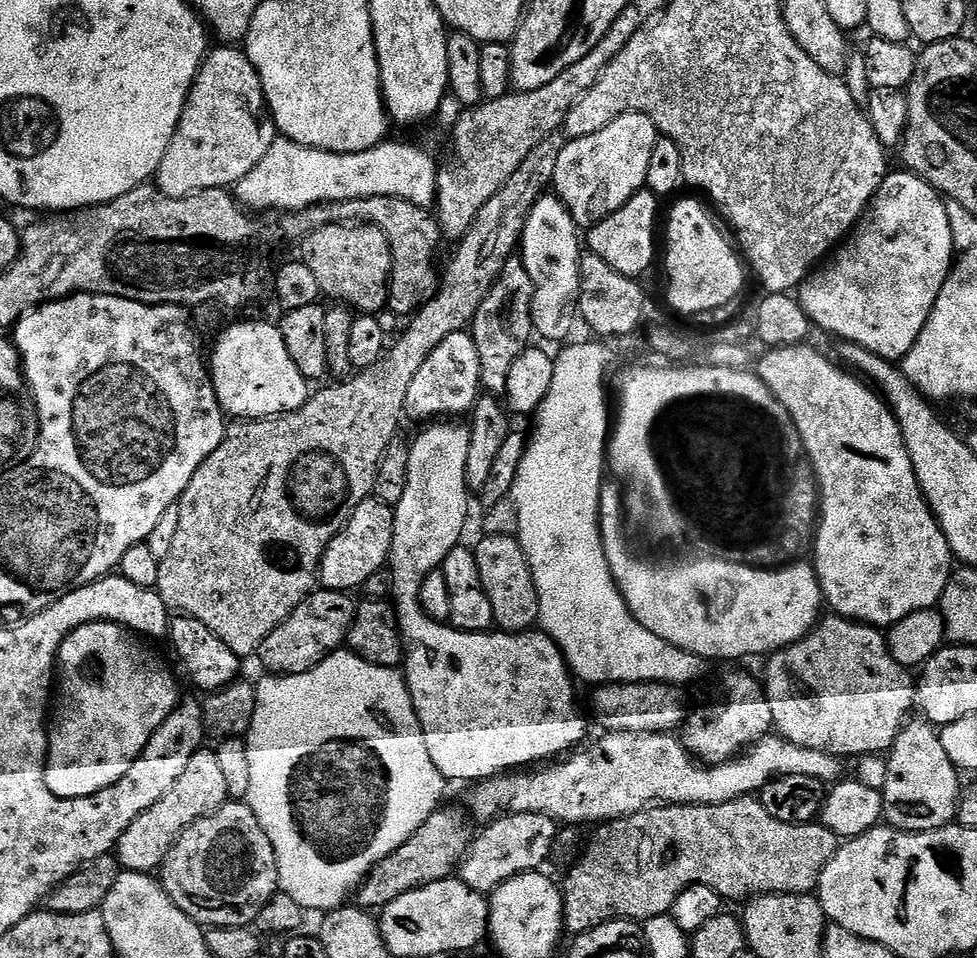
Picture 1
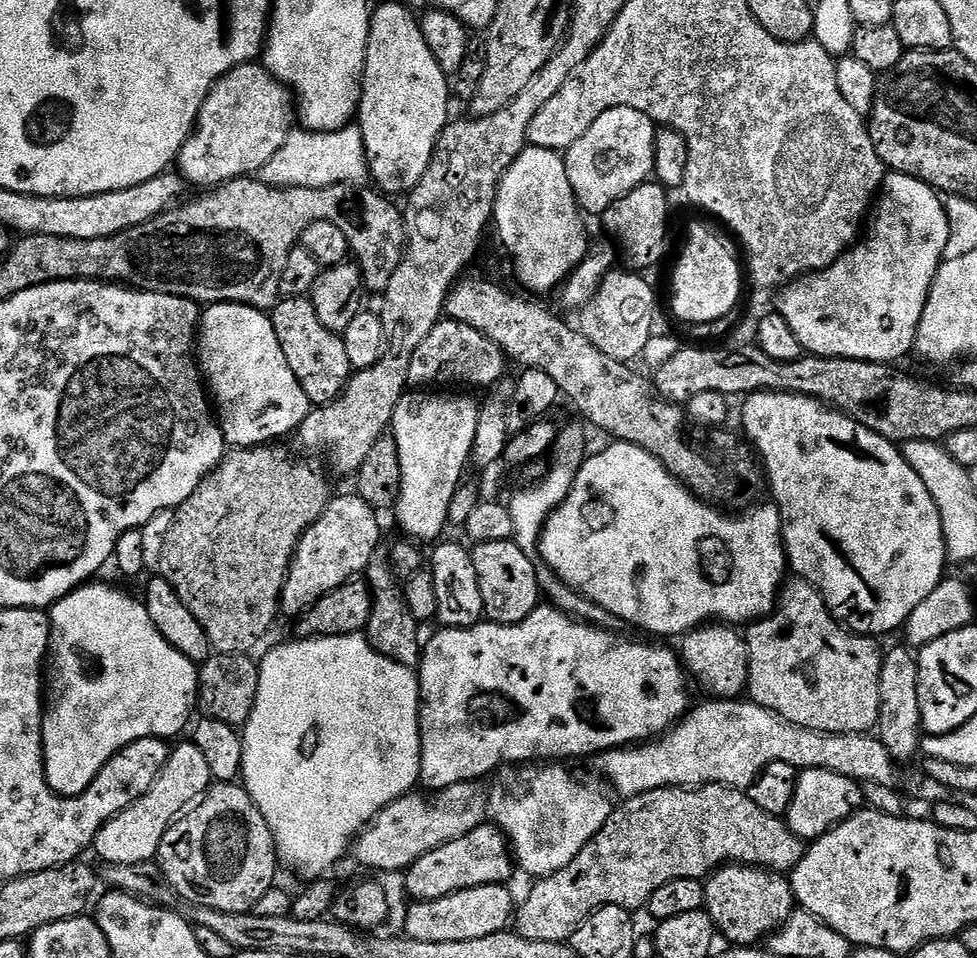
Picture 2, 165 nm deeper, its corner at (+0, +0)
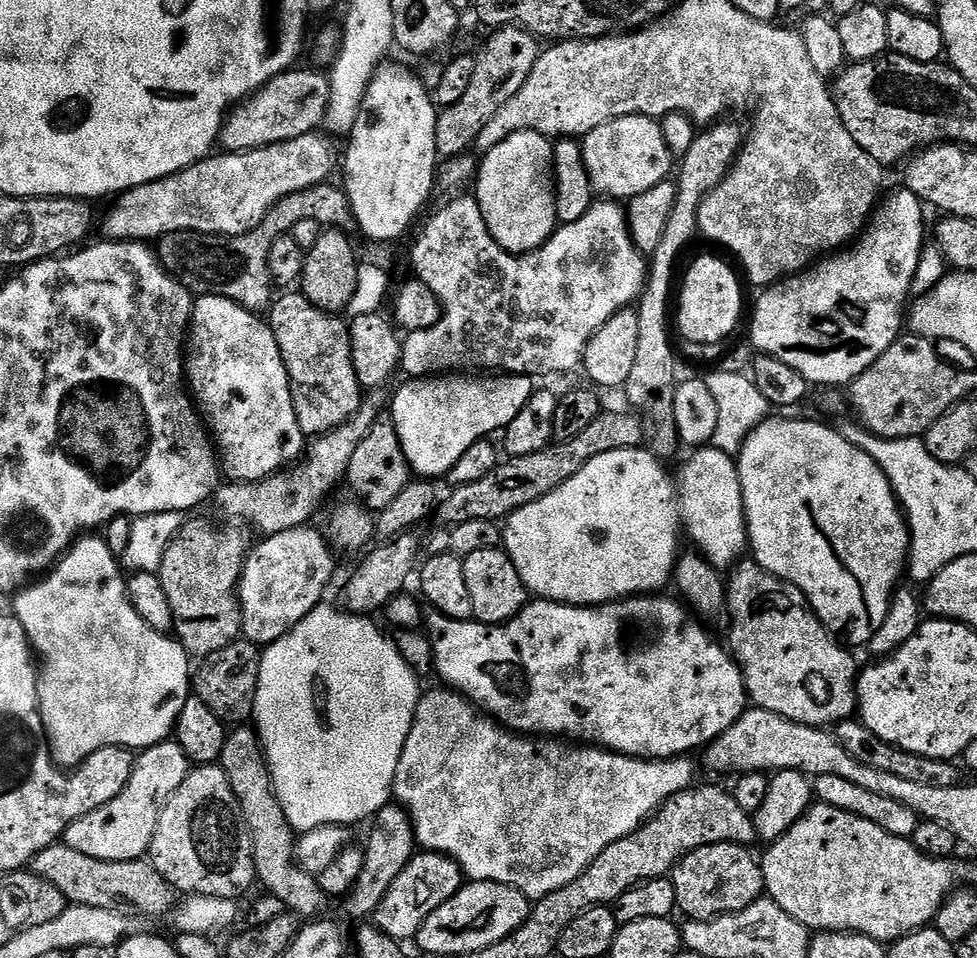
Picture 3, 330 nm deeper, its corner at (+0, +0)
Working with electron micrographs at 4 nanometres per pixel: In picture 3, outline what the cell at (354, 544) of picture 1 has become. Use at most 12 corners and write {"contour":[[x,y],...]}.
{"contour":[[312,526],[249,551],[243,639],[267,646],[325,599],[336,572]]}

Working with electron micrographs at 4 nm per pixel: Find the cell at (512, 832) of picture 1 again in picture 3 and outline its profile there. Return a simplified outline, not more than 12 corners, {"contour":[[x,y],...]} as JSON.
{"contour":[[441,852],[413,855],[374,913],[411,941],[466,877]]}

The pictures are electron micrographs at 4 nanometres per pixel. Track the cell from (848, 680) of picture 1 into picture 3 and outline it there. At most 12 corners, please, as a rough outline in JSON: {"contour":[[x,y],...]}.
{"contour":[[751,558],[726,580],[755,707],[836,726],[858,663],[804,592]]}

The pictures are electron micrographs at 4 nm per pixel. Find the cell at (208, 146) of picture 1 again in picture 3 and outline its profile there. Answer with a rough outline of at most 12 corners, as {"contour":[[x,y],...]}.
{"contour":[[275,76],[224,121],[223,147],[249,152],[315,132],[330,80]]}

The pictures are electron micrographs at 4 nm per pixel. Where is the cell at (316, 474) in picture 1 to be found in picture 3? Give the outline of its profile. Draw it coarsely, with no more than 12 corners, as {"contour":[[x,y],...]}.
{"contour":[[189,519],[158,575],[192,658],[236,643],[250,543]]}

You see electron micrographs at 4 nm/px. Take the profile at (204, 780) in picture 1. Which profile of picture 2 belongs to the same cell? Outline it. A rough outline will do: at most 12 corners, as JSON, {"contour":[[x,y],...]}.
{"contour":[[196,744],[100,827],[105,865],[155,861],[168,827],[213,783]]}

